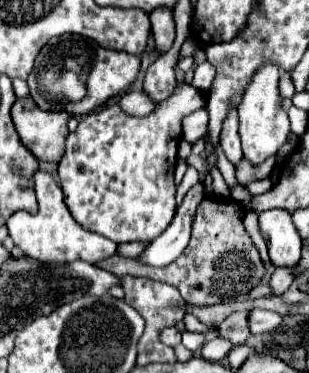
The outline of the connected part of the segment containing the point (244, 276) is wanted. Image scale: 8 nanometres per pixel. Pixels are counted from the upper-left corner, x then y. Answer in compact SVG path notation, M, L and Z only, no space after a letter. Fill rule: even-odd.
M205 196L197 206L197 212L191 222L191 242L185 252L173 260L165 268L155 268L143 264L137 258L125 258L117 252L105 260L99 260L97 266L109 270L115 276L131 274L131 276L145 276L151 280L159 280L165 284L173 284L179 288L183 300L193 306L211 306L221 302L237 300L237 296L245 298L265 276L265 266L259 258L257 248L253 246L251 236L243 226L245 208L231 200L219 196Z

